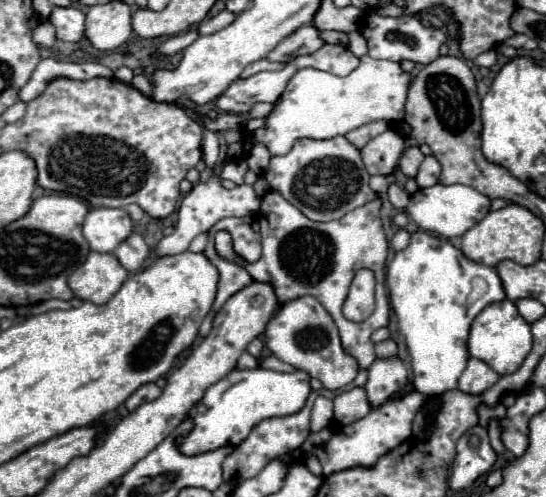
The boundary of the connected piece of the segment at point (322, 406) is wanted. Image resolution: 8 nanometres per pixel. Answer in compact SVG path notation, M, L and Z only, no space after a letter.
M319 396L315 400L313 406L313 416L311 416L311 432L319 432L325 426L329 426L329 422L333 420L333 400Z

